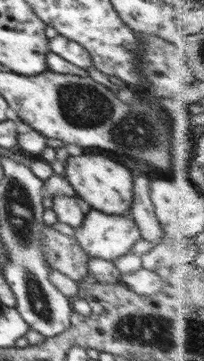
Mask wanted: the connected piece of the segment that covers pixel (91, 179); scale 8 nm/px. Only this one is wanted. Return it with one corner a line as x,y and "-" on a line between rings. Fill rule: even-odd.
98,154
70,156
65,166
64,176
74,188
78,199
86,202
91,209
118,217
129,213
130,205
134,201
132,170
120,164
115,158
110,158
107,154
104,156
98,156

